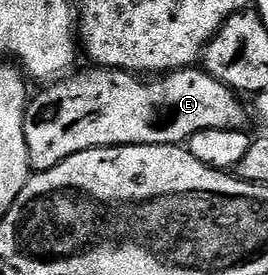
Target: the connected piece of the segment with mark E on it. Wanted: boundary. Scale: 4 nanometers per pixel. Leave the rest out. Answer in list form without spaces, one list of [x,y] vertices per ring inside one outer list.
[[[197,66],[149,79],[138,78],[120,68],[98,67],[93,71],[97,72],[66,75],[42,87],[45,89],[28,101],[25,137],[33,172],[51,170],[71,158],[71,154],[92,148],[121,148],[124,144],[184,145],[199,130],[244,129],[251,120],[246,105],[245,108],[241,105],[242,97]]]

